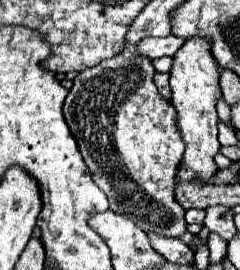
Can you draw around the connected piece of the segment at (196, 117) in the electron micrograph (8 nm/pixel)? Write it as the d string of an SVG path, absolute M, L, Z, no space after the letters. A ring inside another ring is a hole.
M191 37L185 41L185 45L175 53L173 67L171 67L171 91L173 91L173 107L179 115L179 129L183 135L183 141L187 145L183 155L183 167L195 171L201 179L209 179L217 165L213 161L213 155L219 153L221 143L217 141L217 101L221 97L219 89L219 65L211 57L211 41L205 37Z

